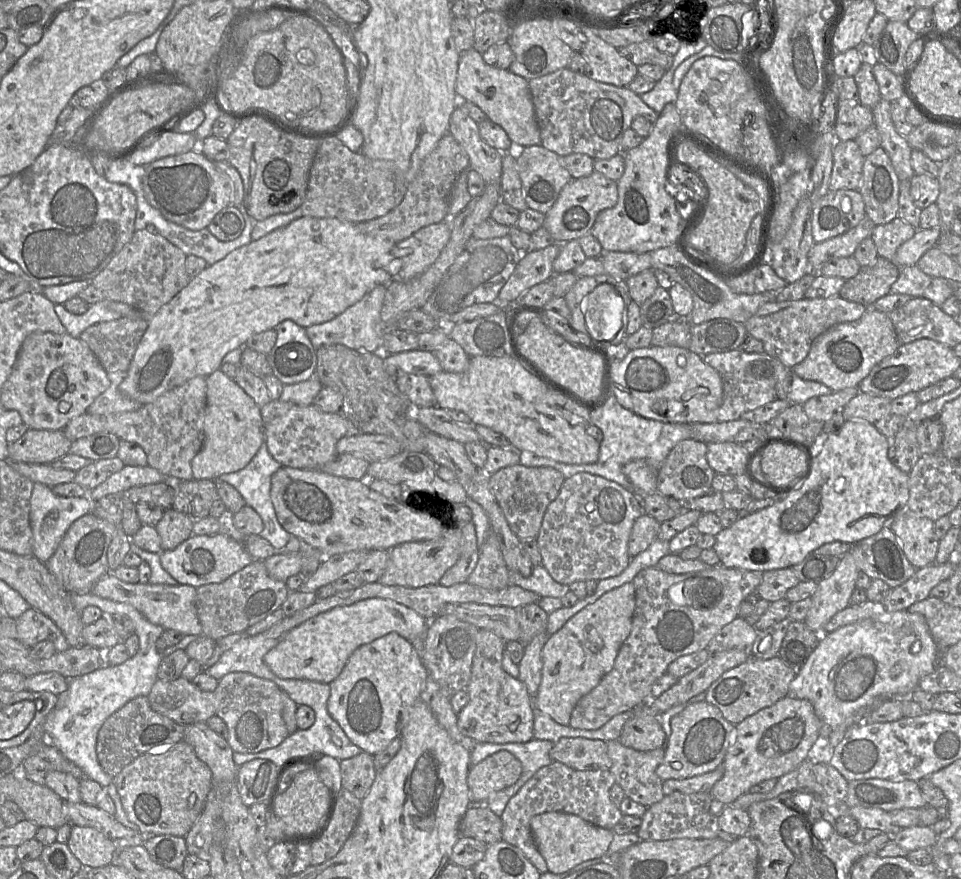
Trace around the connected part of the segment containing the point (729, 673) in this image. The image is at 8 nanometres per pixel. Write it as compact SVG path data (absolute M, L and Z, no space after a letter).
M777 656L770 659L749 657L747 661L727 670L714 681L705 692L705 701L717 707L727 721L736 725L748 716L753 715L765 707L771 706L779 699L787 696L789 694L789 684L795 675L796 671L784 664Z

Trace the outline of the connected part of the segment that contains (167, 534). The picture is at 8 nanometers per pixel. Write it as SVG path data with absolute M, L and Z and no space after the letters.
M173 508L165 510L154 526L160 536L162 550L173 550L192 536L193 523L194 520L187 514Z

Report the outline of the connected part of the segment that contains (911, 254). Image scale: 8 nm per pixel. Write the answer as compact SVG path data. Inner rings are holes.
M940 227L925 230L917 229L911 239L899 246L891 262L899 268L917 265L919 259L929 249L937 245L940 237Z

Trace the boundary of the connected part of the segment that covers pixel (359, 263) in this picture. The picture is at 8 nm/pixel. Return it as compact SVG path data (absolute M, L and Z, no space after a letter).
M302 216L289 225L278 228L264 237L251 241L249 244L230 252L225 258L213 265L208 265L197 276L193 277L189 284L179 291L168 303L163 305L153 316L149 316L148 327L143 334L128 369L127 377L120 383L119 391L141 405L150 403L160 395L196 376L207 377L223 364L224 356L230 351L246 347L245 344L253 335L275 329L284 320L292 320L304 329L309 326L327 322L348 307L358 302L366 293L379 285L387 285L393 280L393 276L384 269L384 264L389 260L391 250L397 242L392 242L380 237L367 235L361 232L356 223L348 222L338 218L315 218Z

